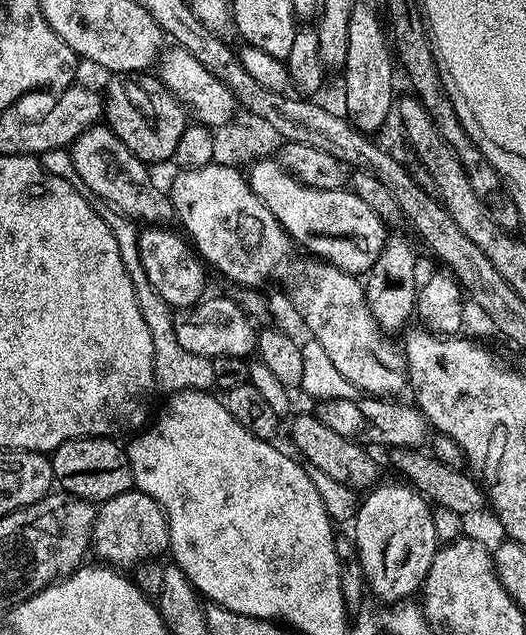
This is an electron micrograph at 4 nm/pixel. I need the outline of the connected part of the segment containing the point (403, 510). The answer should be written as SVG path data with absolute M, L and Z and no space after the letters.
M407 484L383 485L376 485L360 501L353 523L353 537L370 593L372 590L383 602L399 604L410 599L407 598L410 594L420 593L435 559L437 543L428 499Z

